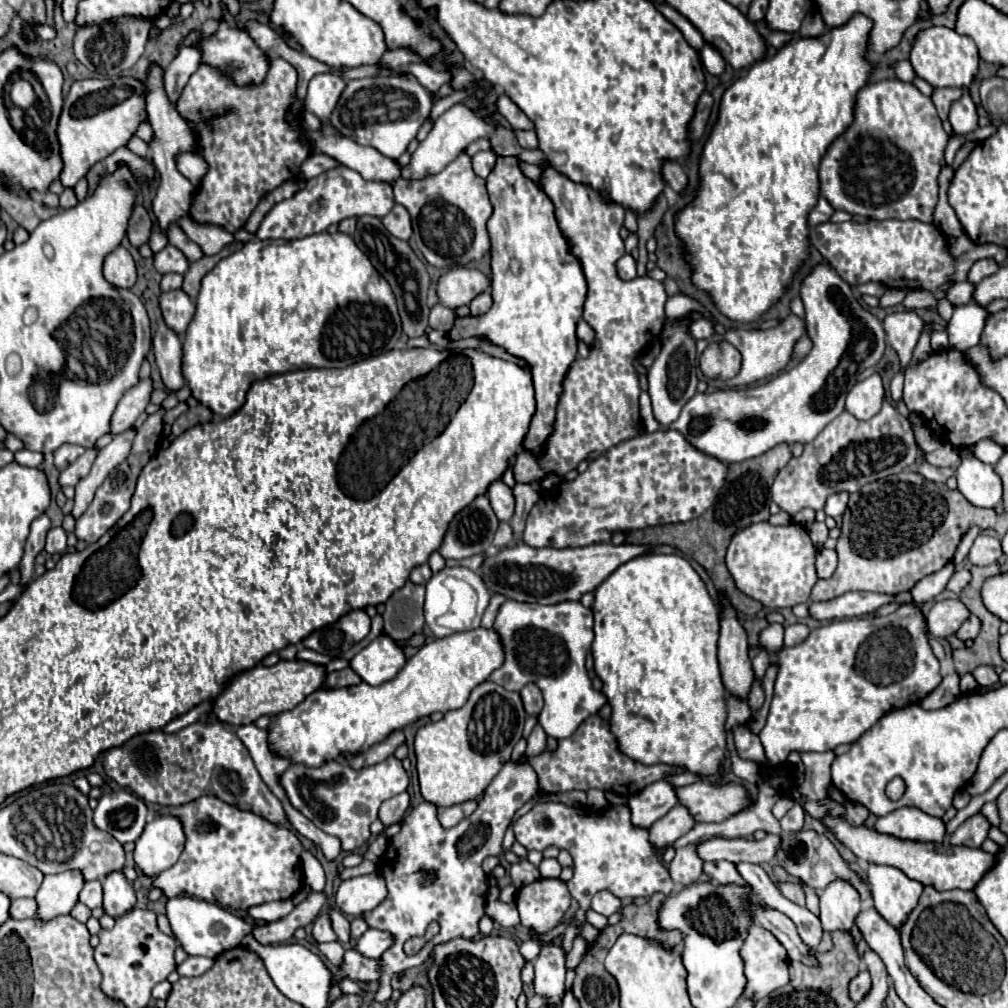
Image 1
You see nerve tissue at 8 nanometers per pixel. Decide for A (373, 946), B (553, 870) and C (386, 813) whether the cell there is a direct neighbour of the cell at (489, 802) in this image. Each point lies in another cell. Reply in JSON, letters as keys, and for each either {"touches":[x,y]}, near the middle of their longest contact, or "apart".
{"A":{"touches":[391,937]},"B":"apart","C":{"touches":[405,814]}}

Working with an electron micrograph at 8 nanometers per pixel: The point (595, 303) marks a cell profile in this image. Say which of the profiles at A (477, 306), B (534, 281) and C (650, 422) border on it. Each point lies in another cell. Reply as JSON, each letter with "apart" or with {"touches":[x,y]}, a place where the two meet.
{"A":"apart","B":{"touches":[569,244]},"C":{"touches":[639,411]}}

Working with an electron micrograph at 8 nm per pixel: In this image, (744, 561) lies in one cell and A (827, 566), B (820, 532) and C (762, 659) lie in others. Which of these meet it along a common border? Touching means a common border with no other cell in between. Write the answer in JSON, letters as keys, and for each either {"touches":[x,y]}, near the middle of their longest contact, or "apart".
{"A":{"touches":[815,564]},"B":{"touches":[811,539]},"C":"apart"}

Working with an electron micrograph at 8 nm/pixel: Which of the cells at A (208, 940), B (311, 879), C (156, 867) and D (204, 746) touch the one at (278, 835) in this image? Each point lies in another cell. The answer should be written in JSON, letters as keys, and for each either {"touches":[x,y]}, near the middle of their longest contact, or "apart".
{"A":{"touches":[199,899]},"B":{"touches":[301,867]},"C":{"touches":[183,842]},"D":{"touches":[227,803]}}

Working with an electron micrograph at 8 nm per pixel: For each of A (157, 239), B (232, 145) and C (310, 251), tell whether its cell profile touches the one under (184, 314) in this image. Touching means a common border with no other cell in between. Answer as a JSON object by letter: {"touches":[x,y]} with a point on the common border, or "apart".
{"A":"apart","B":"apart","C":{"touches":[190,321]}}

